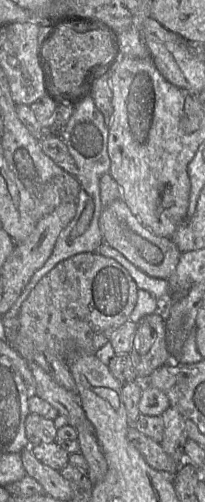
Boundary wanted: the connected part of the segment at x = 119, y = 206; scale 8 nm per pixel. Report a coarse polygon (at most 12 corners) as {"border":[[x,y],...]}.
{"border":[[110,173],[100,177],[103,240],[167,280],[181,255],[142,225]]}

